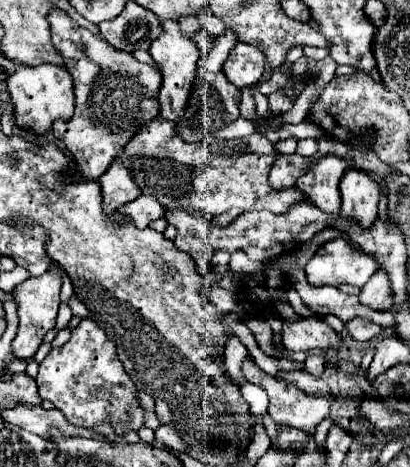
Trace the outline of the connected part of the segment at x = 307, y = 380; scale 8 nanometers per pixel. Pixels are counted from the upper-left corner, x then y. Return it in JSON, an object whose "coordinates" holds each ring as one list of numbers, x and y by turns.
{"coordinates":[[293,371,293,373,283,373,279,377,281,381,285,383,293,383,297,385,299,389,303,391,309,391,309,393,321,393,321,395,329,395,329,387,323,379,315,379,313,375,305,373,305,371]]}

